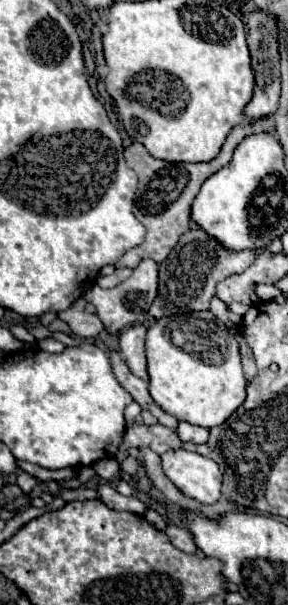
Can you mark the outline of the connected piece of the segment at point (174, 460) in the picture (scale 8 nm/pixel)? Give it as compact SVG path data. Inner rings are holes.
M175 449L161 455L165 475L189 497L207 505L221 497L223 473L209 457L187 449Z

